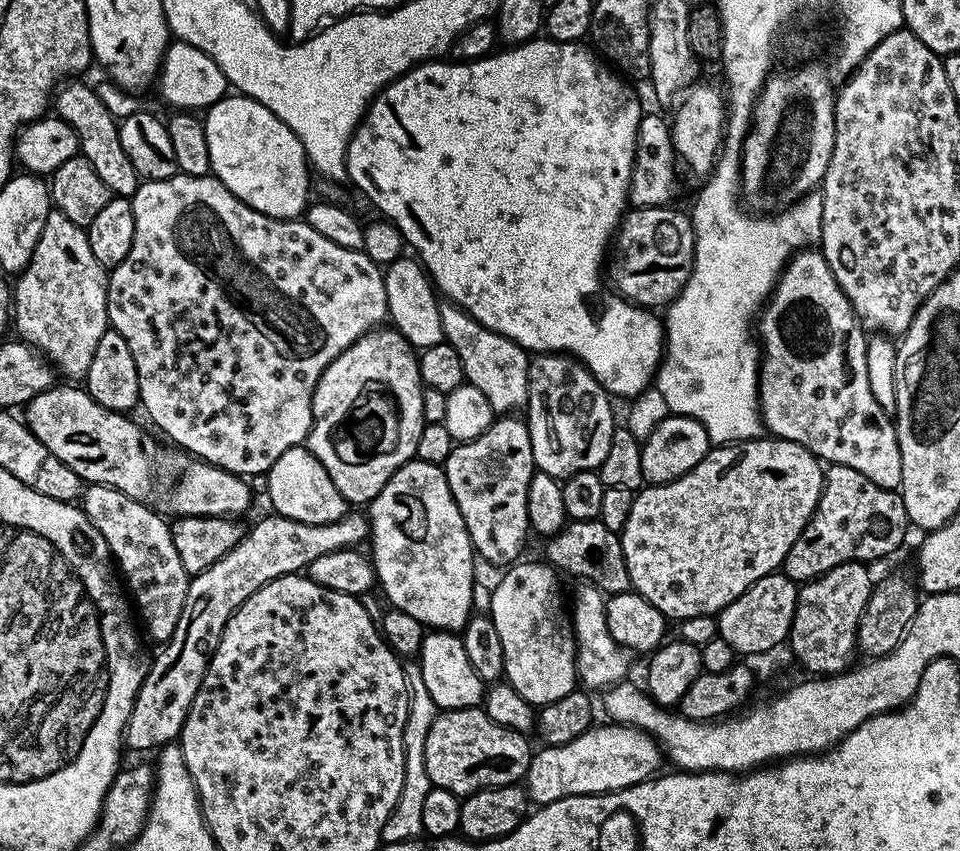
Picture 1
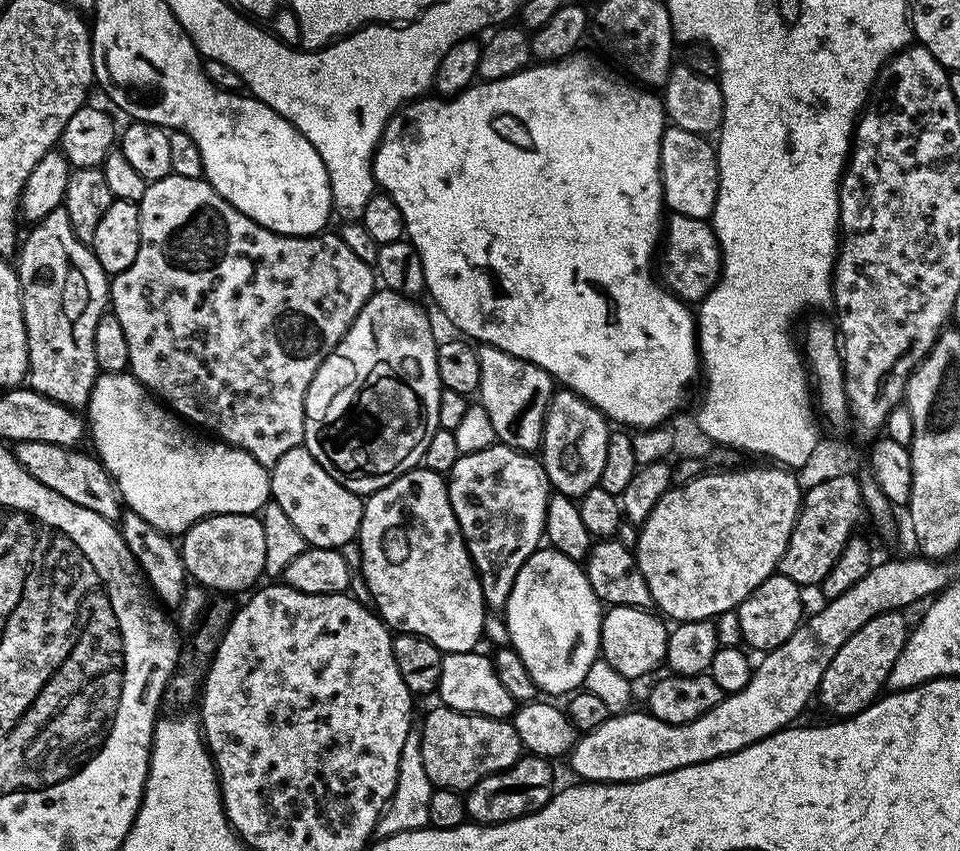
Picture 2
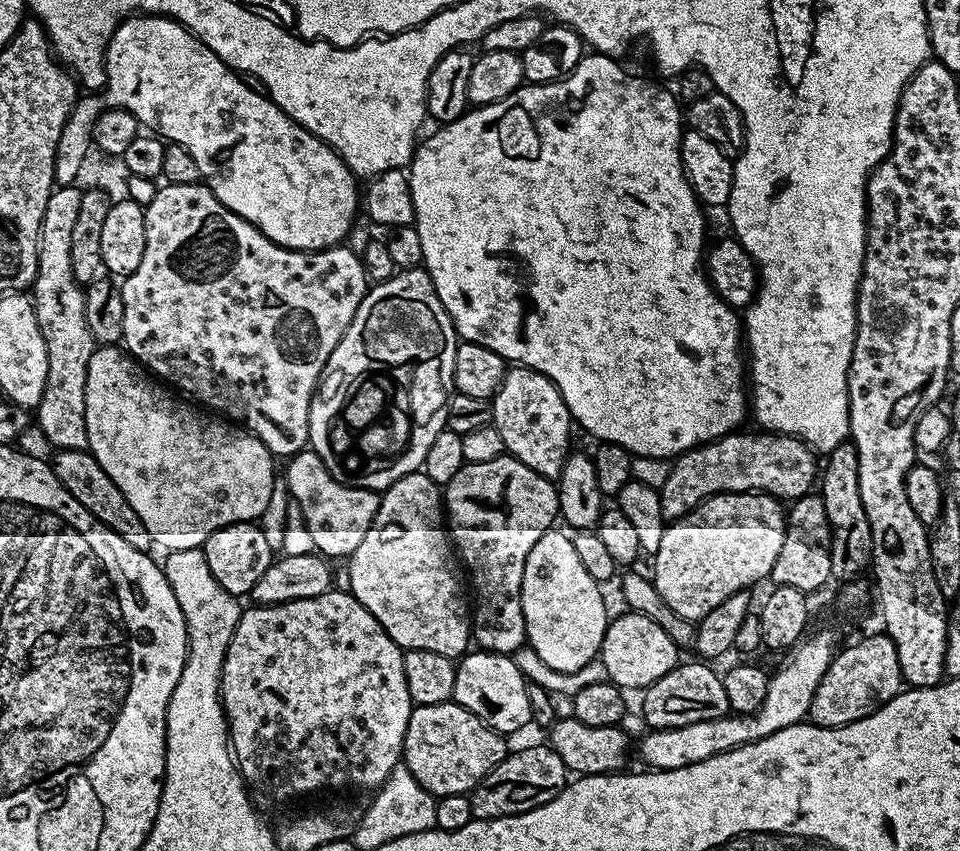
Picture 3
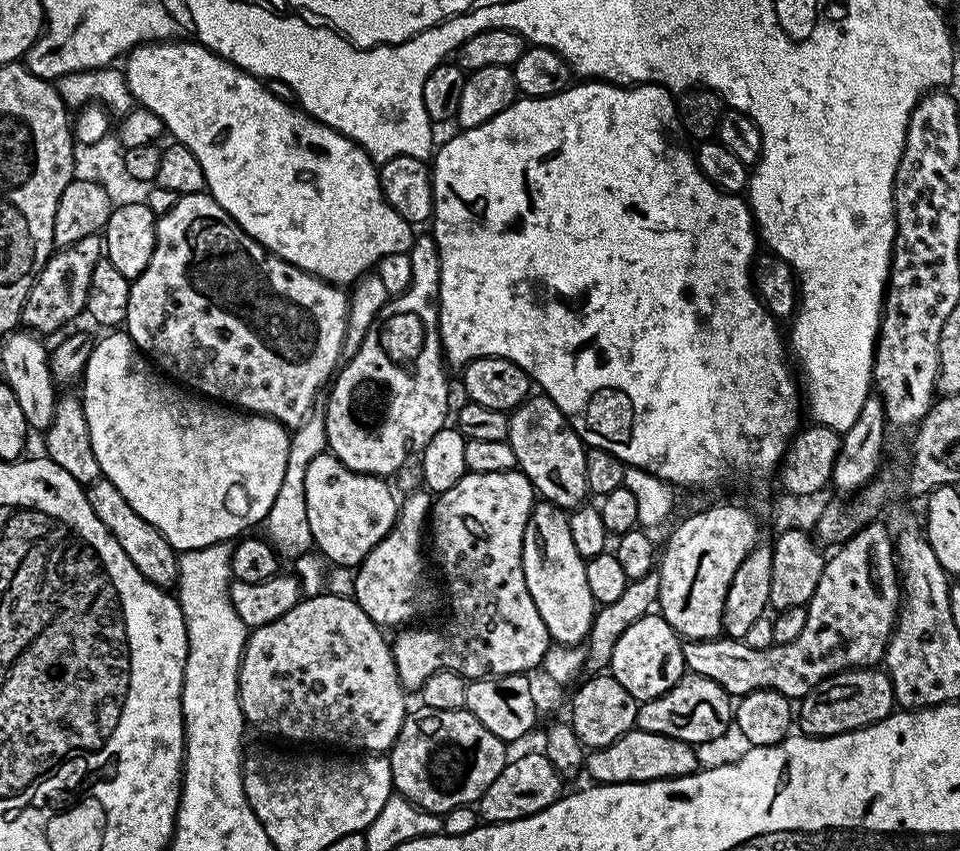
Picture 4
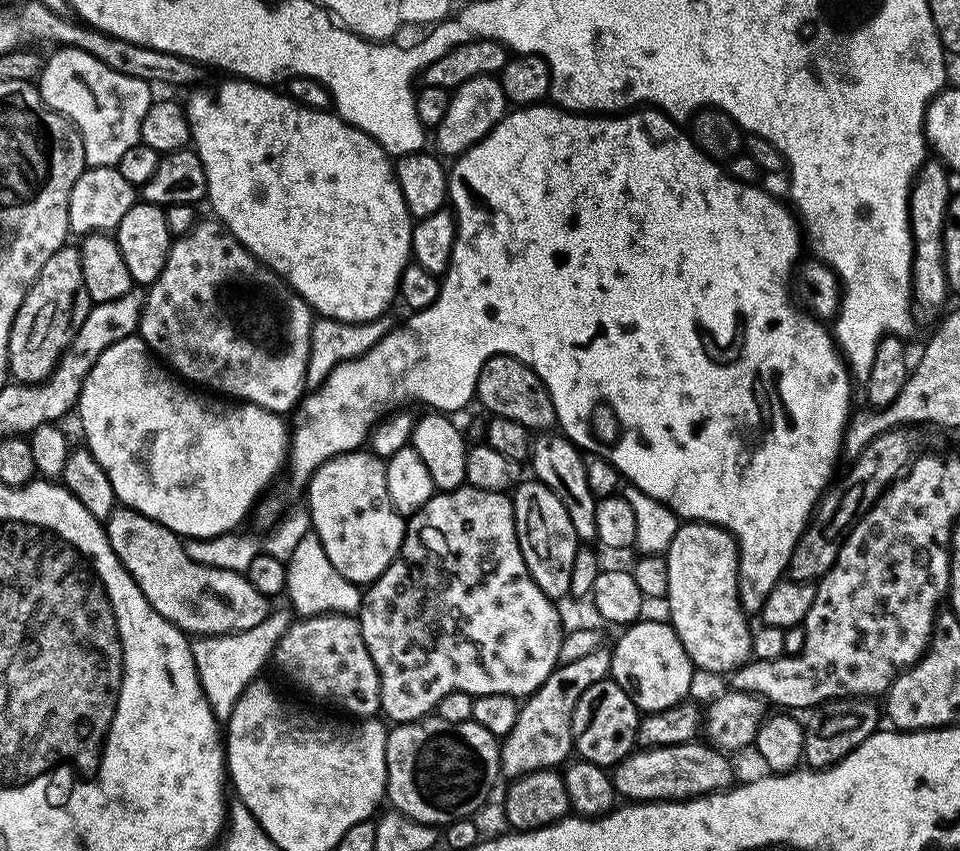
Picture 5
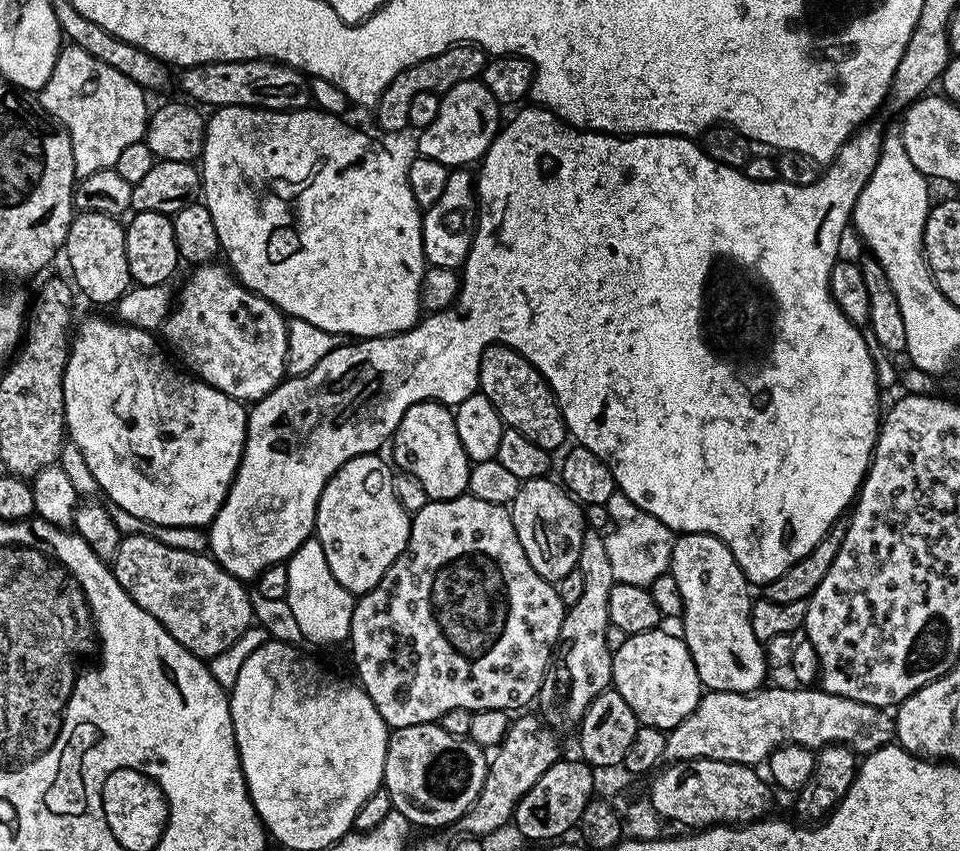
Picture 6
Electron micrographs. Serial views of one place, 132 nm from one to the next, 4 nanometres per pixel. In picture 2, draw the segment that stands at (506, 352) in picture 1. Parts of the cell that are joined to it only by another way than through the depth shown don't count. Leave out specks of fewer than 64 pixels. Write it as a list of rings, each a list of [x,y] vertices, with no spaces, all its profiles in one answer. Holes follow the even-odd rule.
[[[489,344],[479,349],[480,391],[478,403],[494,422],[497,441],[520,452],[535,453],[544,440],[544,415],[552,402],[554,381],[546,370],[514,354],[506,354]]]

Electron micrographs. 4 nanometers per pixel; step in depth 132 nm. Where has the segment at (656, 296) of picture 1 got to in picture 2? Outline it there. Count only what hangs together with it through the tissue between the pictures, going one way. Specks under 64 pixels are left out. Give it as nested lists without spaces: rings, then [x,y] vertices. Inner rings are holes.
[[[675,214],[667,217],[666,231],[662,236],[662,251],[658,256],[658,276],[669,292],[689,306],[699,305],[719,282],[720,269],[723,266],[724,256],[720,253],[720,243],[708,220]]]

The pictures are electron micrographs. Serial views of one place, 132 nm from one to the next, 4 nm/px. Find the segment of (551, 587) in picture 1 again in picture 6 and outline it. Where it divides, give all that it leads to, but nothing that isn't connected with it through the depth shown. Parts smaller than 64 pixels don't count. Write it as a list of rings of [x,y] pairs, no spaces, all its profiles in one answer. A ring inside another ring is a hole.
[[[555,479],[523,481],[510,511],[514,530],[518,530],[518,542],[522,542],[522,550],[526,550],[530,566],[538,570],[543,580],[558,581],[578,567],[586,531],[585,509]]]

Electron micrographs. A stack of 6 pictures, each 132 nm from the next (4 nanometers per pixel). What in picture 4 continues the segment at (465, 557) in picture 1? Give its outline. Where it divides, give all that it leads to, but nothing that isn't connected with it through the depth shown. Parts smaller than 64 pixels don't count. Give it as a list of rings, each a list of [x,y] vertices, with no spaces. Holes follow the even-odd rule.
[[[418,488],[418,491],[408,495],[405,500],[403,497],[397,511],[395,526],[388,532],[387,537],[366,556],[355,571],[353,597],[356,603],[362,606],[363,612],[382,628],[387,628],[387,626],[396,628],[413,621],[410,619],[418,612],[418,602],[426,594],[424,590],[424,562],[420,550],[422,548],[422,532],[424,530],[425,533],[431,505],[431,493],[422,488]]]

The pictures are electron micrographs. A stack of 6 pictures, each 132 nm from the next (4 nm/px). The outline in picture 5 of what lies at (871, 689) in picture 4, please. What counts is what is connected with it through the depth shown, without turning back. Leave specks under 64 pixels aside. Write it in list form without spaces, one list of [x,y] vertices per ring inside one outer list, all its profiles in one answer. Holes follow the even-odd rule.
[[[847,696],[837,700],[827,700],[825,704],[818,704],[807,713],[808,720],[803,721],[804,725],[804,759],[803,763],[810,768],[828,768],[831,764],[838,763],[846,754],[853,752],[866,738],[870,738],[876,733],[882,724],[882,712],[879,707],[876,708],[871,699],[863,696]]]

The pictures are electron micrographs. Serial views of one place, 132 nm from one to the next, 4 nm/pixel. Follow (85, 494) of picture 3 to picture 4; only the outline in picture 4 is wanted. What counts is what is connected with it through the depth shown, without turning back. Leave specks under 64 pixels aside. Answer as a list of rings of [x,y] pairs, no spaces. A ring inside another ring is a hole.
[[[101,478],[87,485],[86,491],[94,514],[102,522],[102,526],[110,530],[118,546],[126,550],[126,558],[130,558],[130,562],[134,562],[134,566],[138,566],[138,570],[152,584],[165,590],[171,589],[177,577],[178,553],[170,546],[170,542],[166,542],[164,535],[154,526],[150,526],[150,522],[146,522],[146,518],[142,518],[142,514],[138,514],[138,510],[134,510],[130,502],[126,502],[126,498],[122,498],[122,493],[118,486],[114,486],[114,482]]]

